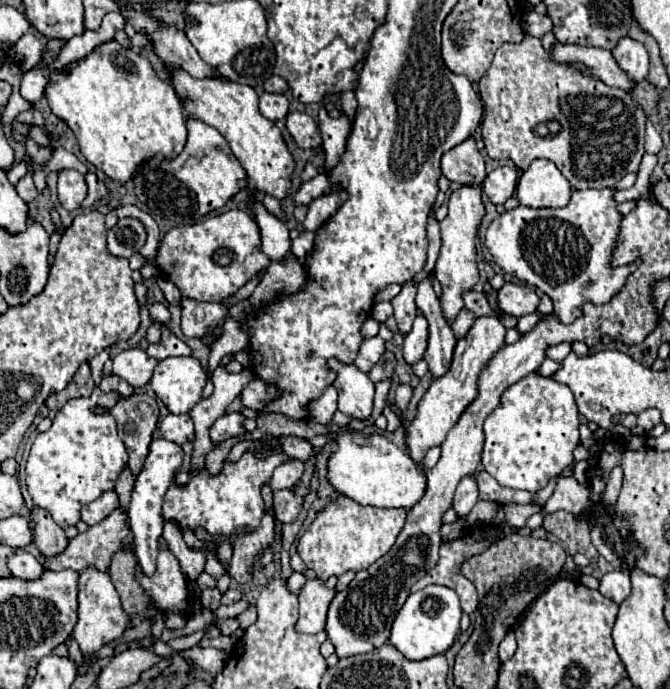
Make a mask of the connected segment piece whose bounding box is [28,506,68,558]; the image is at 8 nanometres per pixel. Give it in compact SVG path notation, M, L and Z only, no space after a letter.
M36 506L28 512L28 518L34 522L34 544L42 552L42 556L56 556L66 548L68 538L64 530L54 524L50 512Z

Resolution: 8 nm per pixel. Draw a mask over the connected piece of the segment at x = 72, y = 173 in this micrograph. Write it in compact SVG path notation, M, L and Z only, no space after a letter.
M60 170L58 172L58 200L60 204L72 212L78 210L82 200L86 198L88 188L84 182L84 176L76 170Z

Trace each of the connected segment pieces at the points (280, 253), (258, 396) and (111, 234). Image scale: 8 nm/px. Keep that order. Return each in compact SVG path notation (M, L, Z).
M260 202L252 204L252 208L254 208L254 214L256 214L256 222L260 226L264 254L272 260L282 260L290 252L288 228L284 226L284 222L280 218L266 212L266 208Z
M252 380L240 394L242 398L242 404L246 408L252 408L252 410L262 410L264 404L268 400L272 400L276 396L276 390L266 386L262 380Z
M120 218L114 228L108 230L108 248L112 256L130 258L140 252L146 242L146 230L136 218Z

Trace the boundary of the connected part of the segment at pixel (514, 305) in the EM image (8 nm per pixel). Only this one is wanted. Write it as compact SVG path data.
M504 284L498 290L498 306L502 312L520 318L536 312L540 296L526 284Z

